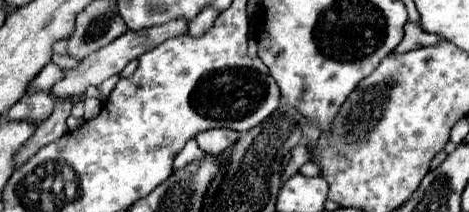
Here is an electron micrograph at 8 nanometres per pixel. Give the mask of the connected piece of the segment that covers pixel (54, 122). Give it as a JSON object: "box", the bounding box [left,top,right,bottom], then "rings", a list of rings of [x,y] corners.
{"box":[17,99,75,167],"rings":[[[65,99],[65,101],[55,103],[51,117],[43,125],[37,127],[37,131],[33,133],[33,139],[29,139],[29,143],[25,143],[25,147],[21,147],[21,151],[17,153],[17,167],[27,163],[27,159],[33,157],[41,147],[57,141],[61,135],[67,133],[67,117],[71,115],[73,105],[75,105],[73,99]]]}

